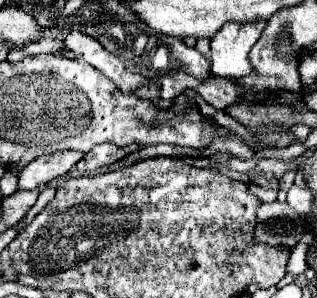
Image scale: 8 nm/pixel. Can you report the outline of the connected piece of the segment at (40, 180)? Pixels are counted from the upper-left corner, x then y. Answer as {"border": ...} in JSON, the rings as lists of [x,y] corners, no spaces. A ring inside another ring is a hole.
{"border":[[[64,150],[64,152],[54,152],[48,156],[40,156],[36,160],[32,160],[24,170],[20,170],[20,190],[34,190],[40,188],[56,178],[62,178],[64,174],[70,172],[70,168],[82,158],[82,152],[72,152],[72,150]]]}

